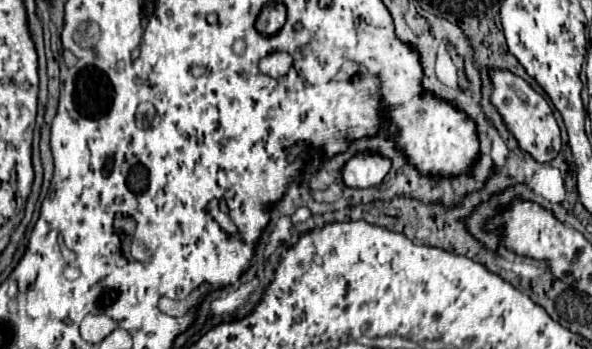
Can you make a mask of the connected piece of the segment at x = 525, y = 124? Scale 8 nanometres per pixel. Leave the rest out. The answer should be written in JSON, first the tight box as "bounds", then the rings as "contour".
{"bounds":[491,70,561,162],"contour":[[[495,70],[491,72],[493,80],[493,96],[491,102],[497,106],[497,110],[503,114],[509,130],[517,138],[521,150],[529,152],[537,162],[549,162],[553,160],[561,150],[561,132],[555,122],[553,110],[547,104],[547,100],[537,94],[523,78],[515,76],[509,70]]]}

